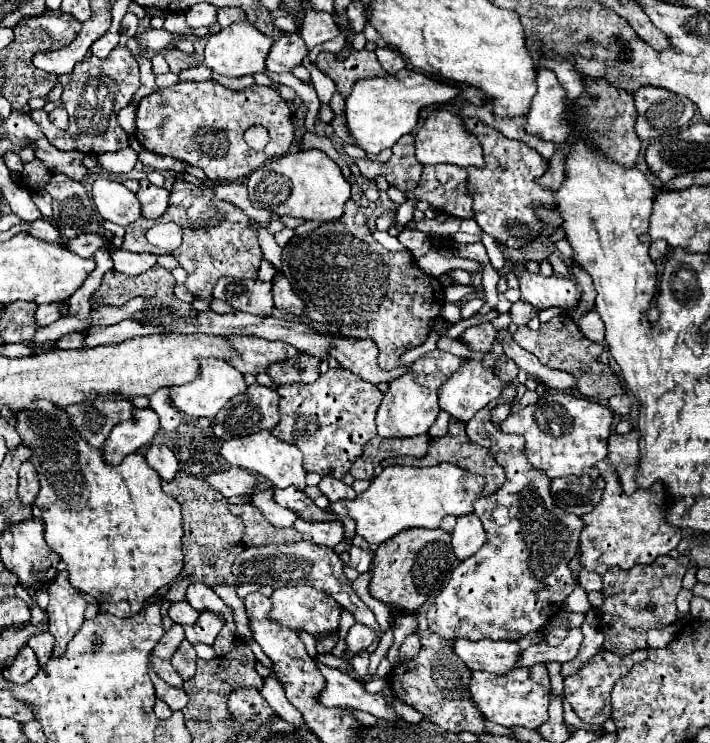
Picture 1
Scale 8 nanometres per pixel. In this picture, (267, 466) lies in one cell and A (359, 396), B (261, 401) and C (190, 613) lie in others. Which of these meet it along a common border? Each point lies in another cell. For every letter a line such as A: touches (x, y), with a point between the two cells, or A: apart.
A: touches (291, 444)
B: touches (244, 436)
C: apart

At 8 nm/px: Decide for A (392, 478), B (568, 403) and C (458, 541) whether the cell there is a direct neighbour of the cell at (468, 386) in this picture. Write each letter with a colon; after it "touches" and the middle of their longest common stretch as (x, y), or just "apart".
A: apart
B: apart
C: apart

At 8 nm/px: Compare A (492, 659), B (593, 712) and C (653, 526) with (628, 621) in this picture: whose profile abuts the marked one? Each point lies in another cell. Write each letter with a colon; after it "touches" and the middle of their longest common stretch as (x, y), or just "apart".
A: apart
B: touches (623, 655)
C: touches (632, 566)

